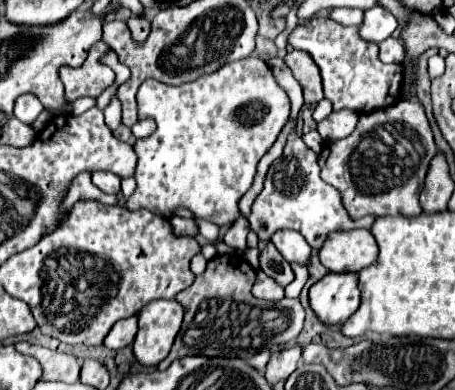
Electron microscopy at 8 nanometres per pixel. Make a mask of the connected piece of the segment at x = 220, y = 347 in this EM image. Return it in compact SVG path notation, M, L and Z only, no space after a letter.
M218 255L208 263L208 269L194 279L194 283L180 291L176 295L176 301L182 303L186 309L182 329L174 341L174 347L170 355L156 367L164 371L174 359L186 357L186 355L204 355L204 357L240 357L248 361L252 355L256 355L260 349L274 349L278 345L288 343L290 339L296 339L298 333L302 331L304 323L304 307L300 305L298 299L288 299L284 297L282 301L262 301L256 299L250 289L254 281L254 269L240 257L240 255Z

